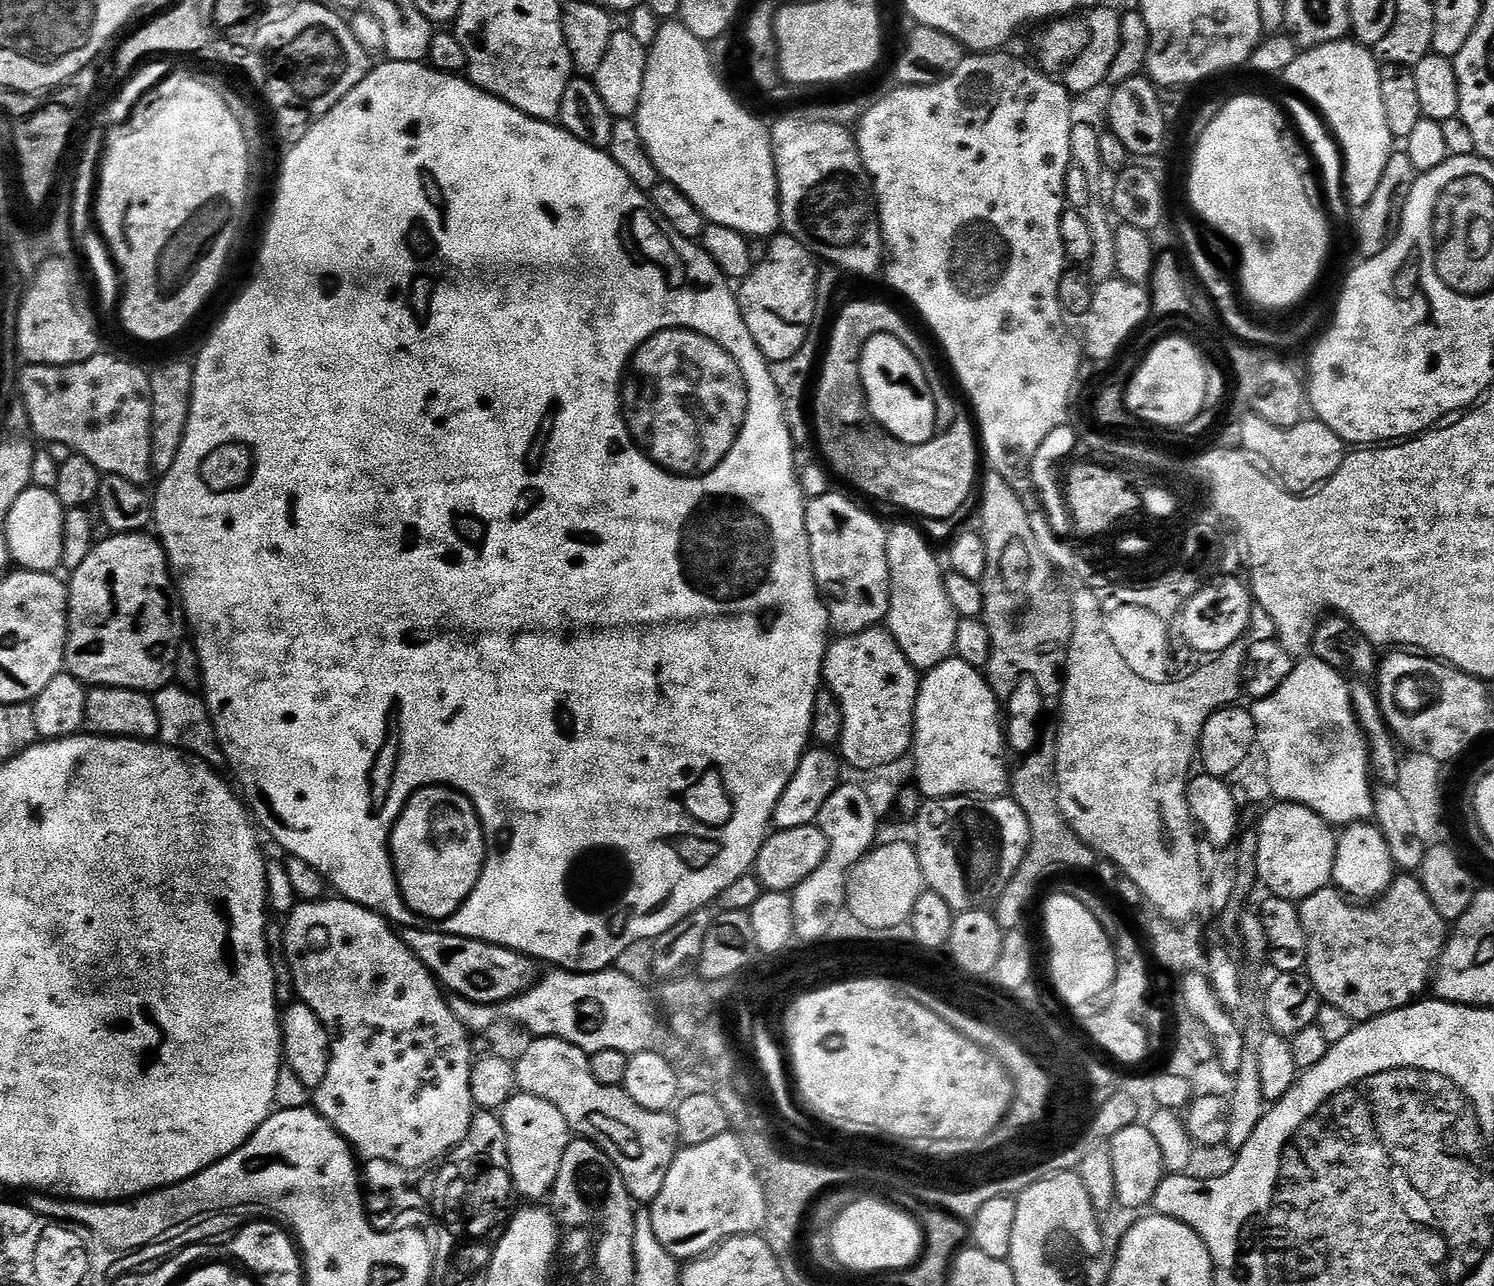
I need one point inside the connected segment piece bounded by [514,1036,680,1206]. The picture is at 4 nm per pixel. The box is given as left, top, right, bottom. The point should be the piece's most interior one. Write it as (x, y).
(641, 1143)

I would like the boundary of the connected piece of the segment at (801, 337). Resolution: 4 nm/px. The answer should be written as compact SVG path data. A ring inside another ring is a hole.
M780 234L772 240L770 246L770 255L767 256L766 262L755 265L752 273L739 285L738 299L740 302L740 313L746 322L746 330L754 338L758 350L764 355L769 365L778 362L786 362L802 350L804 343L808 341L808 336L814 331L812 324L816 320L816 281L818 279L817 261L802 242L798 242L792 236Z

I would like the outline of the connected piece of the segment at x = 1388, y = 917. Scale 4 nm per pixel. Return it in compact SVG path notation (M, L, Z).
M1412 874L1397 875L1383 896L1371 906L1361 906L1345 896L1339 888L1329 886L1299 901L1298 907L1308 939L1306 974L1314 982L1321 1001L1338 1006L1338 1010L1342 1010L1342 1014L1354 1022L1373 1020L1387 1012L1417 1003L1433 979L1434 965L1439 961L1450 935L1449 925L1442 914L1434 910L1426 890Z

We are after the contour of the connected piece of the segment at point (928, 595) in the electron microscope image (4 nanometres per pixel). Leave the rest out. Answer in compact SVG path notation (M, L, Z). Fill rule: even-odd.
M900 524L888 533L886 558L892 579L892 605L888 607L886 628L898 646L902 646L908 661L917 670L927 670L937 668L953 655L958 617L950 606L950 598L946 598L945 569L940 569L932 553L933 545L921 529L920 532L908 524Z

